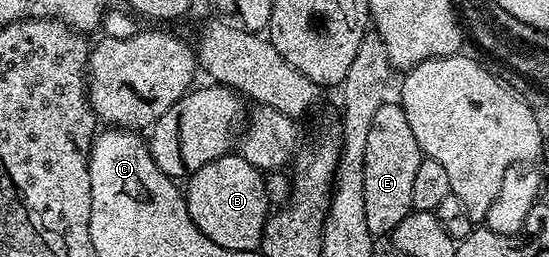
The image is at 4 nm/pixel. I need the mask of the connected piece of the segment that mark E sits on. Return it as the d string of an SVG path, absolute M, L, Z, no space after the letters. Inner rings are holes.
M387 101L379 105L371 120L371 133L367 133L367 153L363 161L363 213L367 217L367 229L371 229L374 237L392 236L395 225L413 210L411 192L422 158L421 146L415 141L415 133L411 133L407 113L403 113L400 102Z

